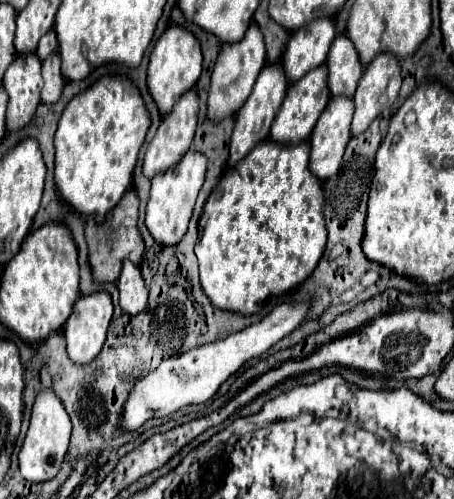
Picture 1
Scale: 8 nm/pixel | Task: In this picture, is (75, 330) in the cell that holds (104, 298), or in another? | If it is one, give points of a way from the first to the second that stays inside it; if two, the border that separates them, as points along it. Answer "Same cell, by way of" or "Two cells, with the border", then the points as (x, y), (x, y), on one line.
Same cell, by way of (88, 312)

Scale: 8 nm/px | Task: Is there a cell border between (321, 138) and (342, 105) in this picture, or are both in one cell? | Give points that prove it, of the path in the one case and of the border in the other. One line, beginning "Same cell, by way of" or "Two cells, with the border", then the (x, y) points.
Same cell, by way of (318, 137)

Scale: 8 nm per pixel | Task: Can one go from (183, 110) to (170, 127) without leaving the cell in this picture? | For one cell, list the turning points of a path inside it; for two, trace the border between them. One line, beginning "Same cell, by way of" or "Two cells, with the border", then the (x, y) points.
Same cell, by way of (173, 118)

